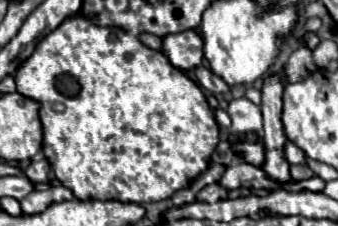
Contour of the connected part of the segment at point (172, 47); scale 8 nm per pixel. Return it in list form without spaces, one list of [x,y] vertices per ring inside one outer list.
[[[185,33],[165,35],[161,51],[175,69],[183,73],[193,73],[203,61],[203,51],[201,51],[203,43],[199,33],[195,33],[195,37],[183,37],[183,35]]]

